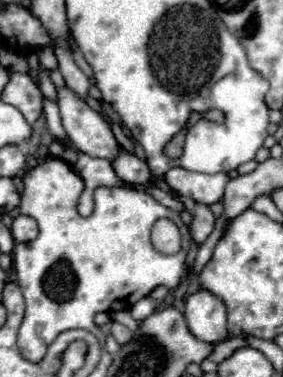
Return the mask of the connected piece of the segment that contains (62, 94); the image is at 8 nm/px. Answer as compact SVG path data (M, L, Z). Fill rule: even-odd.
M58 87L56 103L60 107L64 129L76 149L90 157L116 157L116 151L120 149L118 141L114 139L110 125L102 119L100 113L90 109L86 101L78 99L66 87Z

